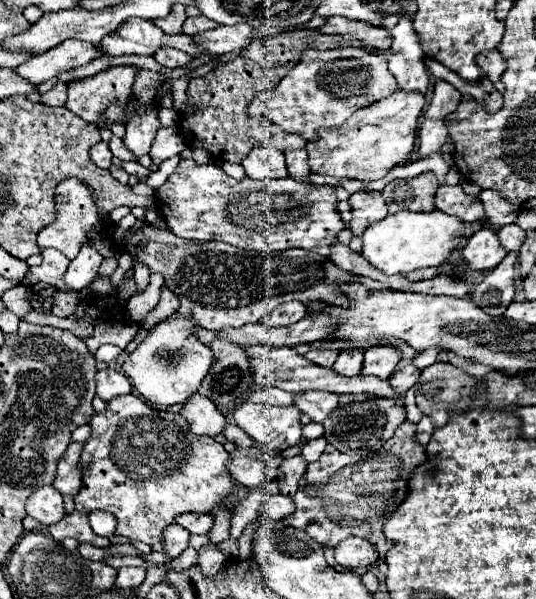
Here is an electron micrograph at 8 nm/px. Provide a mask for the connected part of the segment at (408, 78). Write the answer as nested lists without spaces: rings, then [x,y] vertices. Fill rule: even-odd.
[[[402,17],[400,23],[390,29],[392,33],[392,57],[388,61],[388,67],[392,75],[396,77],[400,89],[412,93],[426,93],[430,79],[422,61],[422,45],[420,39],[412,27],[412,21],[408,17]]]

